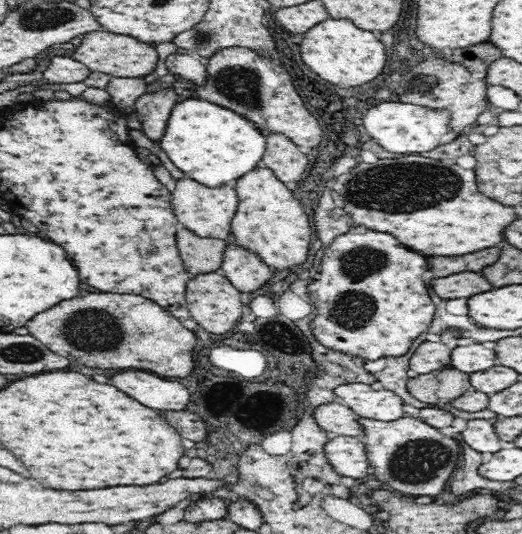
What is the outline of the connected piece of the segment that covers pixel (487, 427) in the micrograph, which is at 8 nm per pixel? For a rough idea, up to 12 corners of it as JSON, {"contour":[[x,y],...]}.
{"contour":[[467,420],[463,441],[480,454],[501,451],[505,442],[493,423]]}

